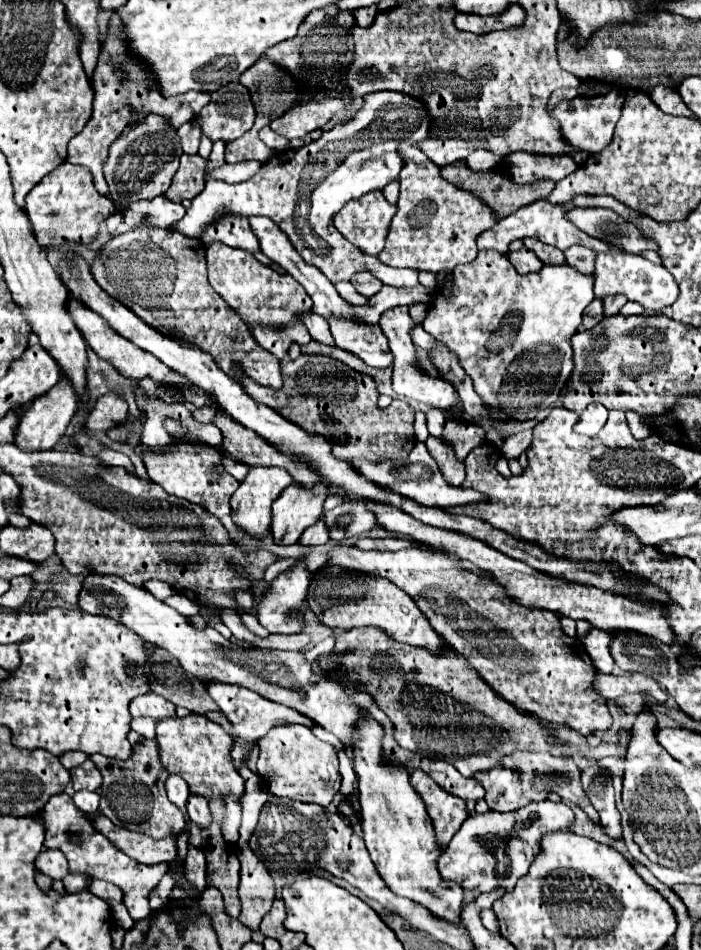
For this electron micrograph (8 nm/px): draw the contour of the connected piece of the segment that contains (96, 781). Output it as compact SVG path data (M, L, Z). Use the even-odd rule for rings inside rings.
M84 762L80 766L76 766L72 772L72 784L74 784L74 790L80 792L80 790L98 790L100 784L102 784L102 778L100 778L100 772L96 770L96 766L92 762Z

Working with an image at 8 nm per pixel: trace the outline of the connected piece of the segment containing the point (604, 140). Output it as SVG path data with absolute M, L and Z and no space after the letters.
M614 88L606 96L596 96L596 98L574 98L574 100L562 100L552 108L552 114L560 120L562 134L568 144L580 148L580 150L590 150L590 152L600 152L608 142L612 140L614 126L620 118L620 110L624 106L624 90Z

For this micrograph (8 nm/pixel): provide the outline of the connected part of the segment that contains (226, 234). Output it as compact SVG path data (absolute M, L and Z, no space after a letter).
M224 214L224 218L218 218L208 230L204 230L204 234L200 236L202 242L226 242L232 248L242 248L248 252L258 252L258 240L250 230L248 218L238 216L238 214Z

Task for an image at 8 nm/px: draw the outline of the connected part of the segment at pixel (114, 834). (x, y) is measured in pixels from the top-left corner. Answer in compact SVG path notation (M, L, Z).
M94 816L92 826L100 830L100 834L108 836L108 840L118 848L124 850L130 858L134 858L140 864L158 864L158 862L172 862L176 858L176 838L164 838L164 840L154 840L150 836L134 832L134 830L124 830L120 826L114 826L106 816Z

